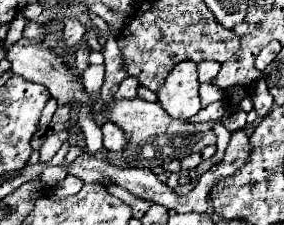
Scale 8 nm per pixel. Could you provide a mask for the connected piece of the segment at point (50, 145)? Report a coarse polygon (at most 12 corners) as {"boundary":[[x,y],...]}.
{"boundary":[[67,131],[47,137],[39,163],[47,165],[67,139]]}

